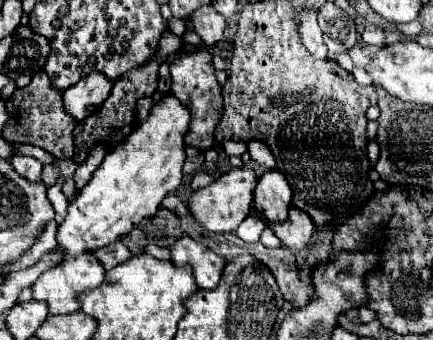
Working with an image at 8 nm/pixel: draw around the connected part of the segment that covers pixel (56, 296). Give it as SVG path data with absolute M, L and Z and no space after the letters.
M79 254L79 258L67 258L67 262L61 262L53 270L41 274L39 280L33 284L33 298L47 302L49 314L71 314L81 308L77 302L77 294L99 286L103 280L105 270L99 260L93 254Z

